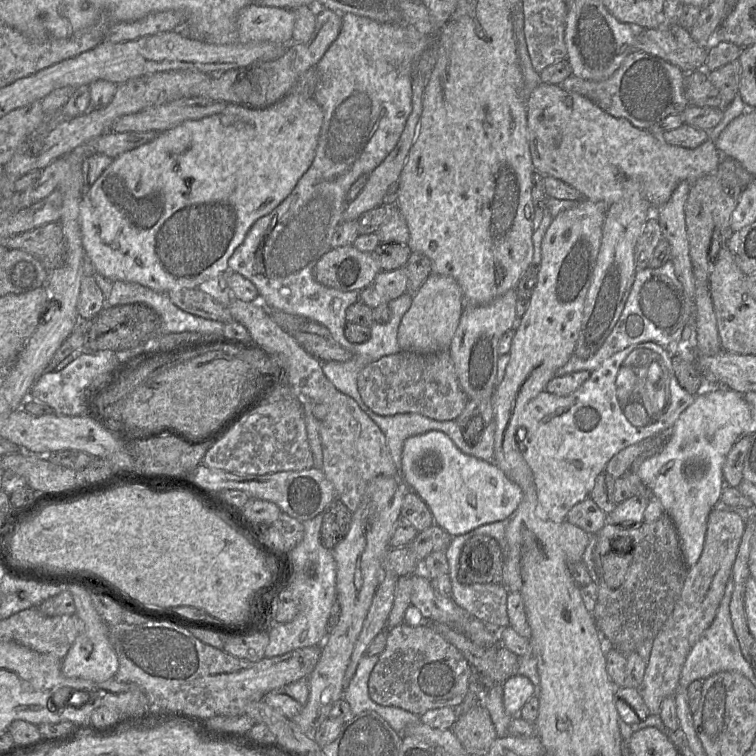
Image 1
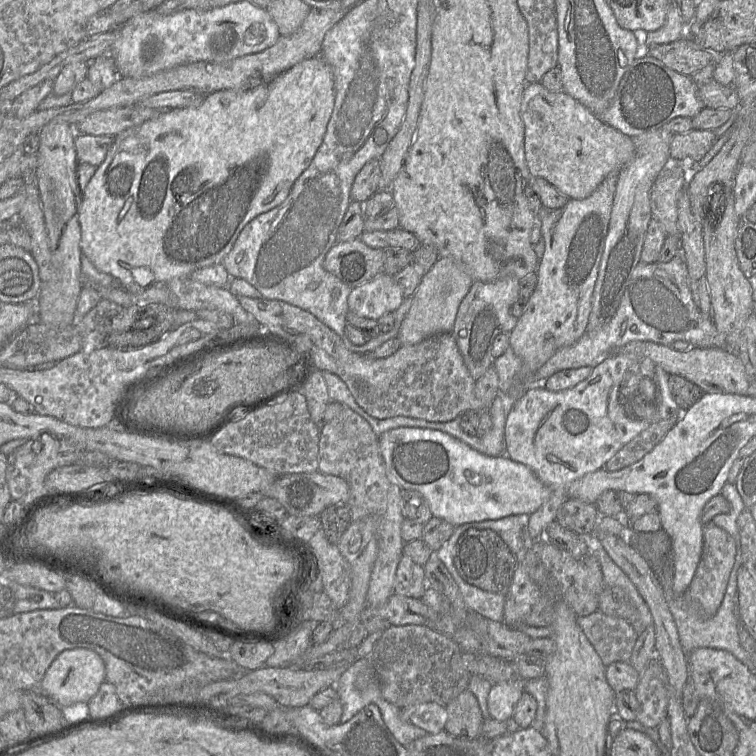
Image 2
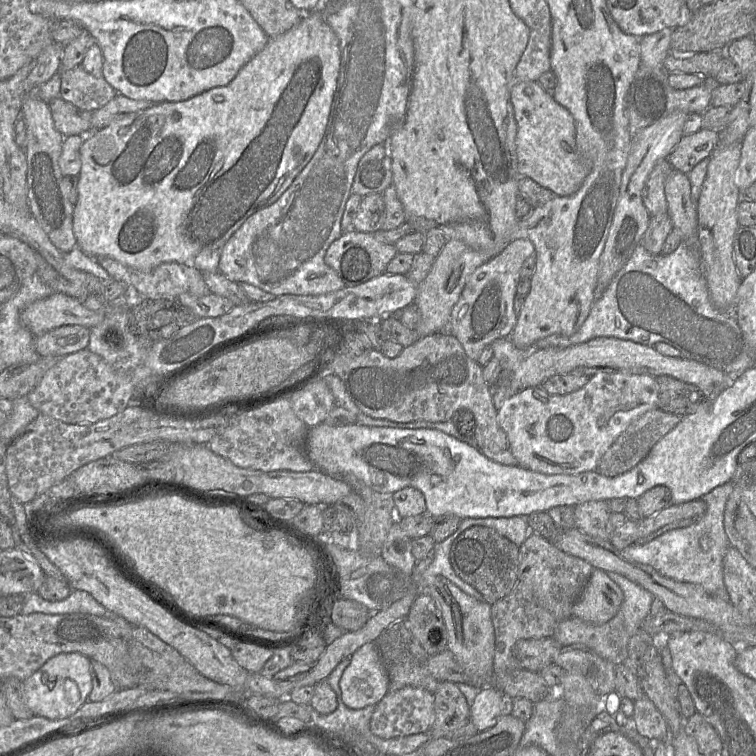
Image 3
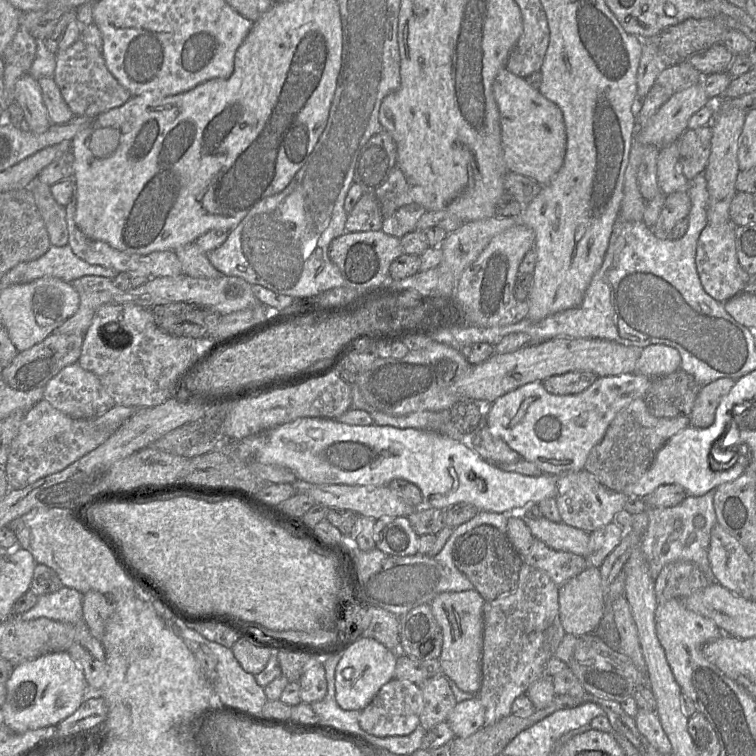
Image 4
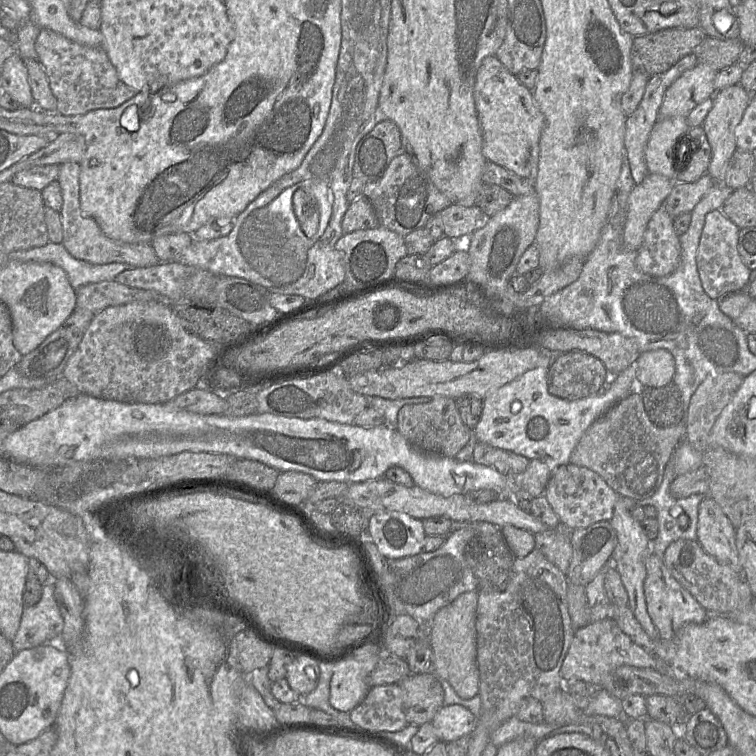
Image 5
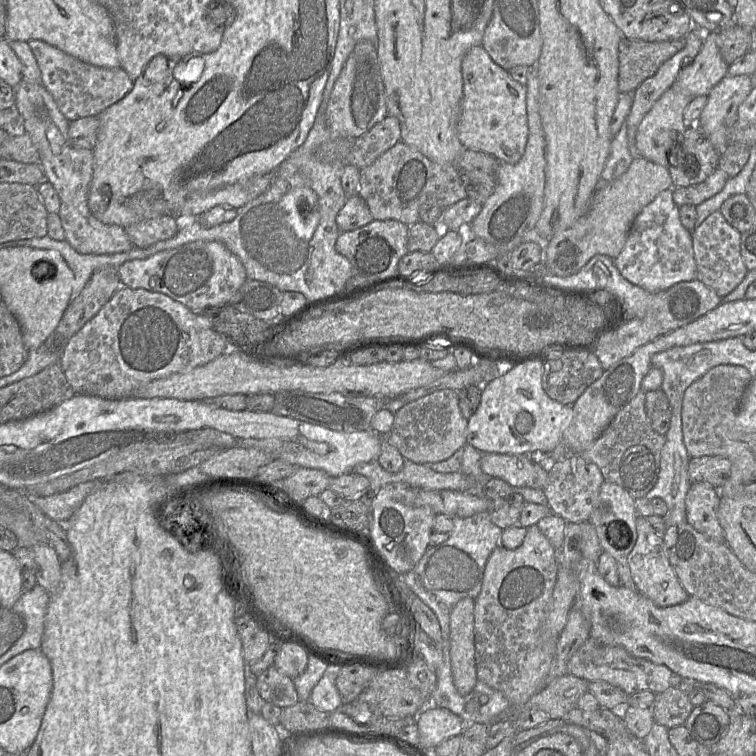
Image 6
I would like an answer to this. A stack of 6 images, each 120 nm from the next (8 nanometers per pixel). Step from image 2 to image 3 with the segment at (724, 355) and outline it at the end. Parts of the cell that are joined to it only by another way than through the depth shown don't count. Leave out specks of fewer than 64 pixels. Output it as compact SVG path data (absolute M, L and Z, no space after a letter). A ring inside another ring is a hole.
M599 337L566 348L539 349L524 360L508 379L502 378L501 383L505 383L509 394L515 394L529 387L541 386L555 375L583 374L592 377L601 372L645 374L655 378L671 376L700 388L705 399L719 386L727 388L734 382L728 374L705 364L684 358L663 356L654 347L637 344L630 340Z

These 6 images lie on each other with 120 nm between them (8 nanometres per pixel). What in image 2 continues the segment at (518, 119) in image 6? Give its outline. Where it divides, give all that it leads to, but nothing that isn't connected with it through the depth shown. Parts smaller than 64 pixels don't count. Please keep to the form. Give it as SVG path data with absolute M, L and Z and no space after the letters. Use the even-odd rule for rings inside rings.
M540 82L526 85L520 113L525 127L525 159L530 175L547 180L569 199L587 198L610 173L621 171L635 155L633 138L603 122L566 92L549 91Z

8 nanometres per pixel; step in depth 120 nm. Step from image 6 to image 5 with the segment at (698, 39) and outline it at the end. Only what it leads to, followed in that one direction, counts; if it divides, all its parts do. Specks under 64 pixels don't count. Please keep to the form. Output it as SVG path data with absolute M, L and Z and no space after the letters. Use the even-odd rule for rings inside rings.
M695 53L689 54L678 61L666 72L653 75L649 78L642 100L636 110L627 117L624 145L627 151L628 163L635 184L640 184L649 173L645 162L645 148L651 130L659 119L659 109L663 102L665 93L671 84L678 79L685 71L694 68L698 63Z

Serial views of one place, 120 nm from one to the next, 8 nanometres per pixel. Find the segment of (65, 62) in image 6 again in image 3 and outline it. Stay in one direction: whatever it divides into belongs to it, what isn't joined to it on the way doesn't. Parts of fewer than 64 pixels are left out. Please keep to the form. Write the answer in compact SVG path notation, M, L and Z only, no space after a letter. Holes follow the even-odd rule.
M82 65L61 71L60 77L61 98L82 110L98 110L118 94L104 77L91 75Z

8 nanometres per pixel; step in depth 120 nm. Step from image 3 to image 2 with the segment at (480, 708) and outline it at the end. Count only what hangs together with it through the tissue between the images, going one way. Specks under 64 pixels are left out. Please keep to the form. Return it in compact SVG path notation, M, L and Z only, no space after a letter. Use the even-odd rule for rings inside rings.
M525 681L500 682L491 688L487 706L492 719L506 721L512 718L514 709L524 690Z

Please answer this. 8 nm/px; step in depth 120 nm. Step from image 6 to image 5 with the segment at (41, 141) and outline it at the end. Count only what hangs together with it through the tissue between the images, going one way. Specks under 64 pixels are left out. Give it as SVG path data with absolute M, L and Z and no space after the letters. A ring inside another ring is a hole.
M64 162L59 164L57 182L63 196L60 210L63 227L63 241L67 251L76 259L92 264L108 264L113 262L126 263L132 267L148 267L159 263L159 259L150 243L125 243L115 241L106 236L92 217L85 217L80 209L80 164L78 162Z

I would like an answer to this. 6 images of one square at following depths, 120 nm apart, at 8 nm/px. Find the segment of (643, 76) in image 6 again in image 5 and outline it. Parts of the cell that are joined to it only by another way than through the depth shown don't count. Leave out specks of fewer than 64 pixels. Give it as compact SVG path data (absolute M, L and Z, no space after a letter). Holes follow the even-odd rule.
M700 27L669 28L636 36L631 48L633 72L650 77L666 72L683 57L693 54L706 37Z

